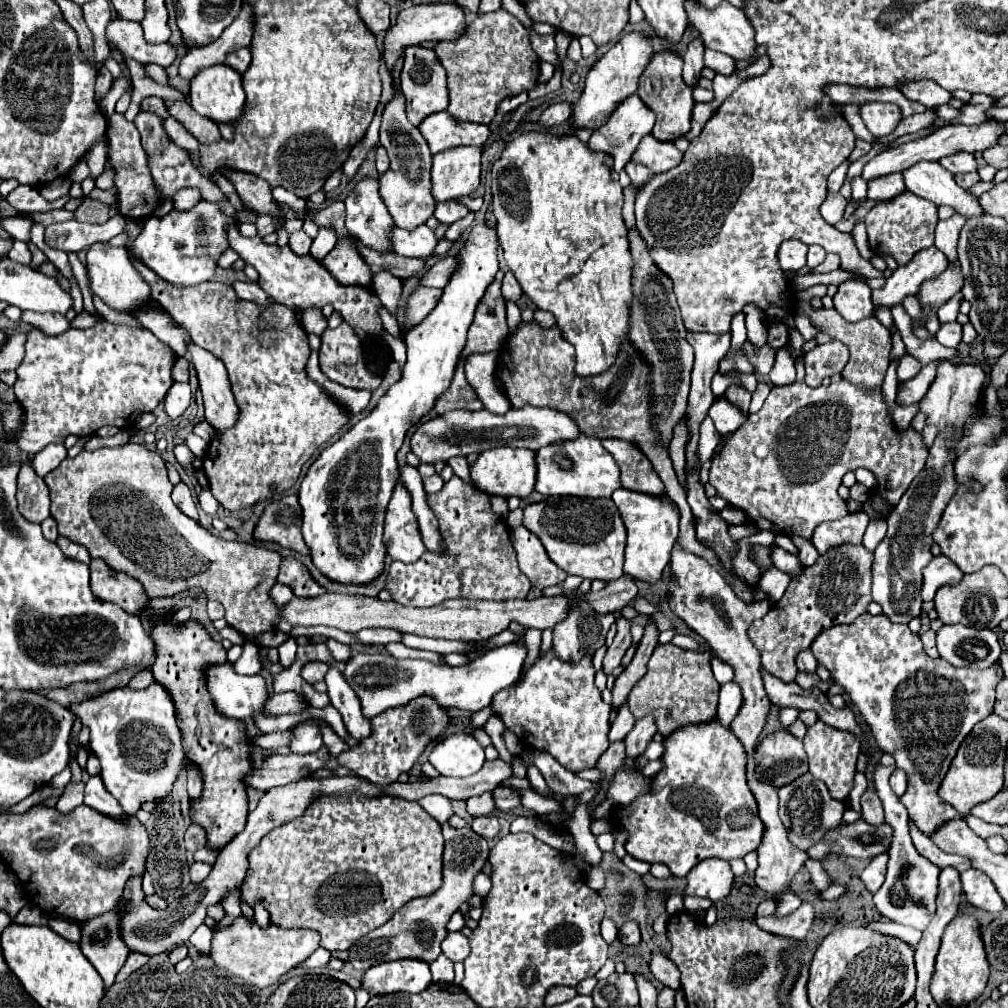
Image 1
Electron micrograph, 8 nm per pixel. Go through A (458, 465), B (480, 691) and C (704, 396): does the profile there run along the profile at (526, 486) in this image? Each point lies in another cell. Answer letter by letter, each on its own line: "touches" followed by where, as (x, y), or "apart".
A: touches (469, 474)
B: apart
C: apart

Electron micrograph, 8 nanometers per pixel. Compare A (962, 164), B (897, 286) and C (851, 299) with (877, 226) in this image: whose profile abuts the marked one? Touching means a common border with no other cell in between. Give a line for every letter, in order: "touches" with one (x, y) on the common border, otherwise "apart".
A: apart
B: touches (914, 254)
C: apart

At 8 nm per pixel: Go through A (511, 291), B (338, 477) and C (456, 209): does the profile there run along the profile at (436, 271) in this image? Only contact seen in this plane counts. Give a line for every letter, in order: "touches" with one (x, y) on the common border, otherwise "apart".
A: apart
B: touches (454, 272)
C: apart

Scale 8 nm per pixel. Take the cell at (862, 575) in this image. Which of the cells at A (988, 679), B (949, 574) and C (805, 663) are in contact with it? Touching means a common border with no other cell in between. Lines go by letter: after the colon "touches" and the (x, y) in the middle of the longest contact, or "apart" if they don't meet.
A: touches (832, 627)
B: apart
C: touches (796, 658)

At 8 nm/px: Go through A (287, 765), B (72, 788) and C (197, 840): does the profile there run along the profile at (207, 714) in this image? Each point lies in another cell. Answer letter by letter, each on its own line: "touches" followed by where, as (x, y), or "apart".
A: touches (245, 777)
B: apart
C: touches (204, 829)

